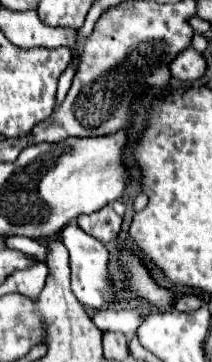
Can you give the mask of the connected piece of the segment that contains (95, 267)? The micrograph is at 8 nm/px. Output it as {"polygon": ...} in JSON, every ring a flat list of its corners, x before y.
{"polygon":[[77,222,67,224,67,228,63,228,61,232,63,244,69,250,71,256,71,288,73,294,77,296,77,300,87,308,87,310,99,310,99,308,109,308,109,302,115,306,123,306,125,302,131,300,123,300,123,296,119,292,115,292,107,280,107,264,109,264,109,252,107,248,95,240,93,236,85,234]]}

